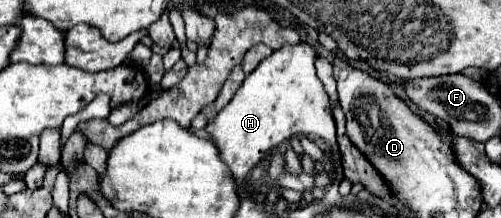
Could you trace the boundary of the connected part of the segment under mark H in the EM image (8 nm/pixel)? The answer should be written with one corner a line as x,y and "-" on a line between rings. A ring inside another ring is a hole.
306,42
286,44
278,50
274,50
268,58
264,58
258,64
258,68
252,74
246,76
246,80
242,82
242,86
238,88
234,98
228,102
228,106
224,106
220,110
220,114
216,116
216,120
208,124
208,132
214,136
214,142
220,148
224,162
232,170
232,176
236,176
238,180
244,178
244,174
248,174
262,160
262,156
266,154
266,146
268,148
278,146
280,142
288,140
295,134
306,134
308,138
320,136
320,138
328,140
330,150
338,150
334,116
332,116
332,108
330,108
328,94
324,90
324,84
320,82
320,78
316,74
316,66
314,66
316,58
318,58
316,48

